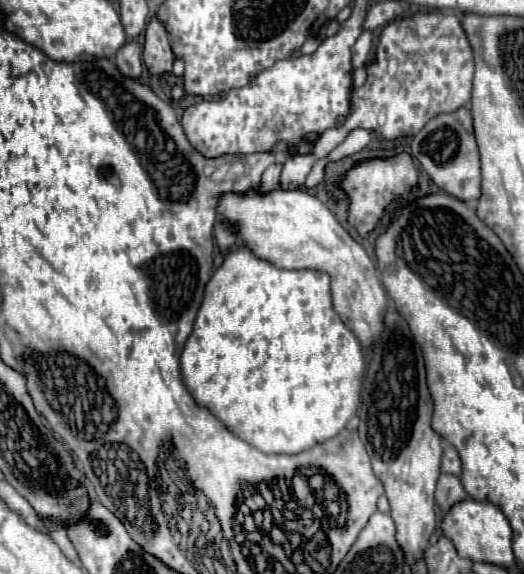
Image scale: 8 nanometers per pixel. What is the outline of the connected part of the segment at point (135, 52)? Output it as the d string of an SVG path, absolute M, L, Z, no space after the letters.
M131 40L117 52L117 68L121 70L121 74L125 74L129 78L141 76L141 72L143 72L141 50L143 50L143 46L139 44L139 40Z

